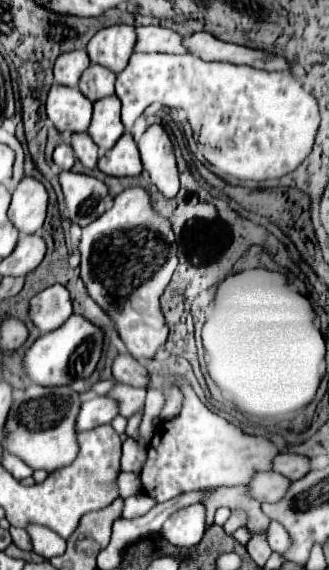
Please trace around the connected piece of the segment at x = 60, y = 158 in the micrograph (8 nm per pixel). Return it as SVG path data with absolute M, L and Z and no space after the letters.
M60 144L54 150L54 164L60 170L70 170L74 166L74 152L70 148L70 144Z

